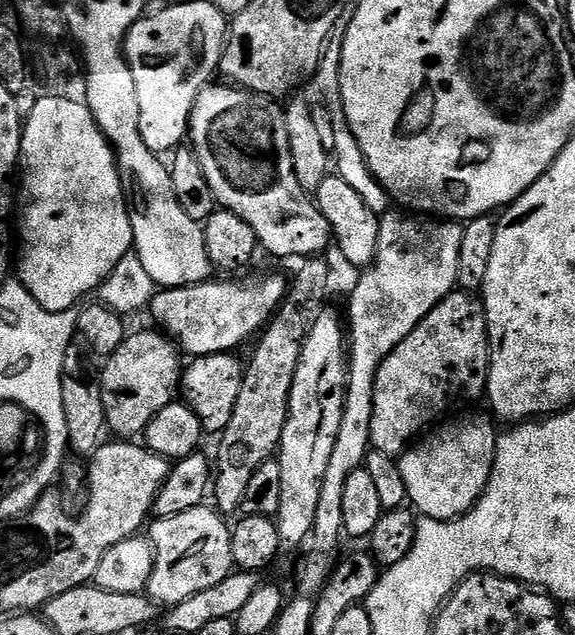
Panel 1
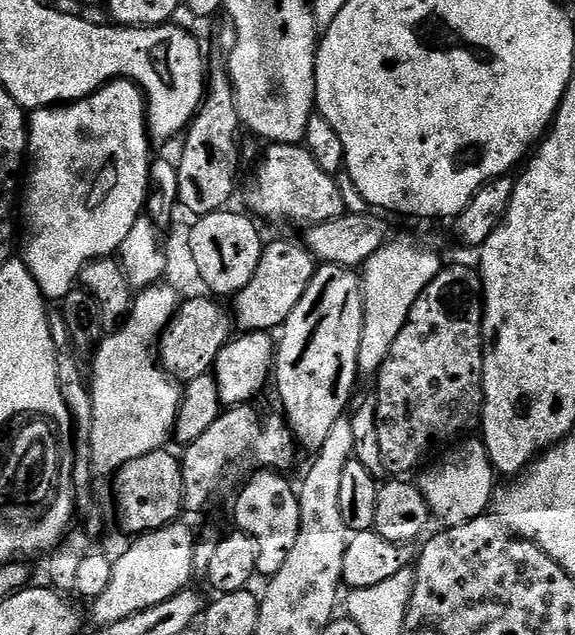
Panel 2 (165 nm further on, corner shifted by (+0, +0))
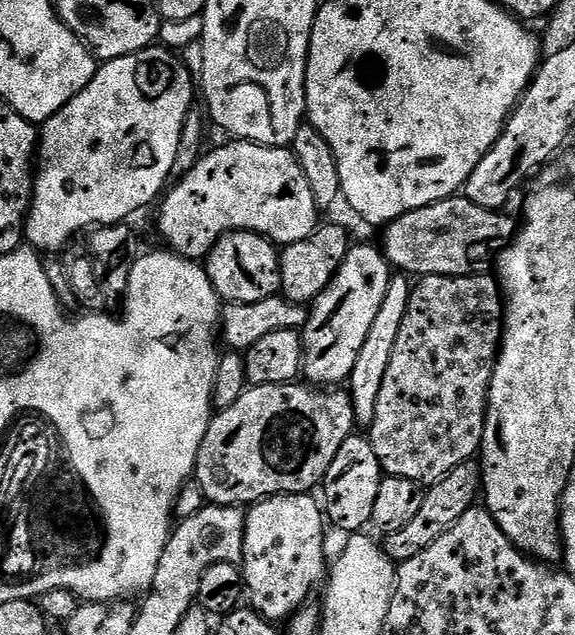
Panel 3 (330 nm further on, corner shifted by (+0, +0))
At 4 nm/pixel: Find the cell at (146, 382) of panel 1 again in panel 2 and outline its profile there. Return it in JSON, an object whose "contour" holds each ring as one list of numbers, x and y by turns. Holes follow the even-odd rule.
{"contour":[[207,295,193,300,184,300,172,321,165,326,158,341,158,360,169,376,180,382,187,382,213,371,218,354,228,341,233,339,234,316,223,308,219,299]]}

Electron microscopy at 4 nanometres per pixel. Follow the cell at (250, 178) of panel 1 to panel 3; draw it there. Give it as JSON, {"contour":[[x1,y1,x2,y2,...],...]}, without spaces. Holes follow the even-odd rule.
{"contour":[[457,194,413,212,402,214,383,229,382,251,393,269,425,276,475,276,493,263,502,249,512,243,517,221,491,212]]}

